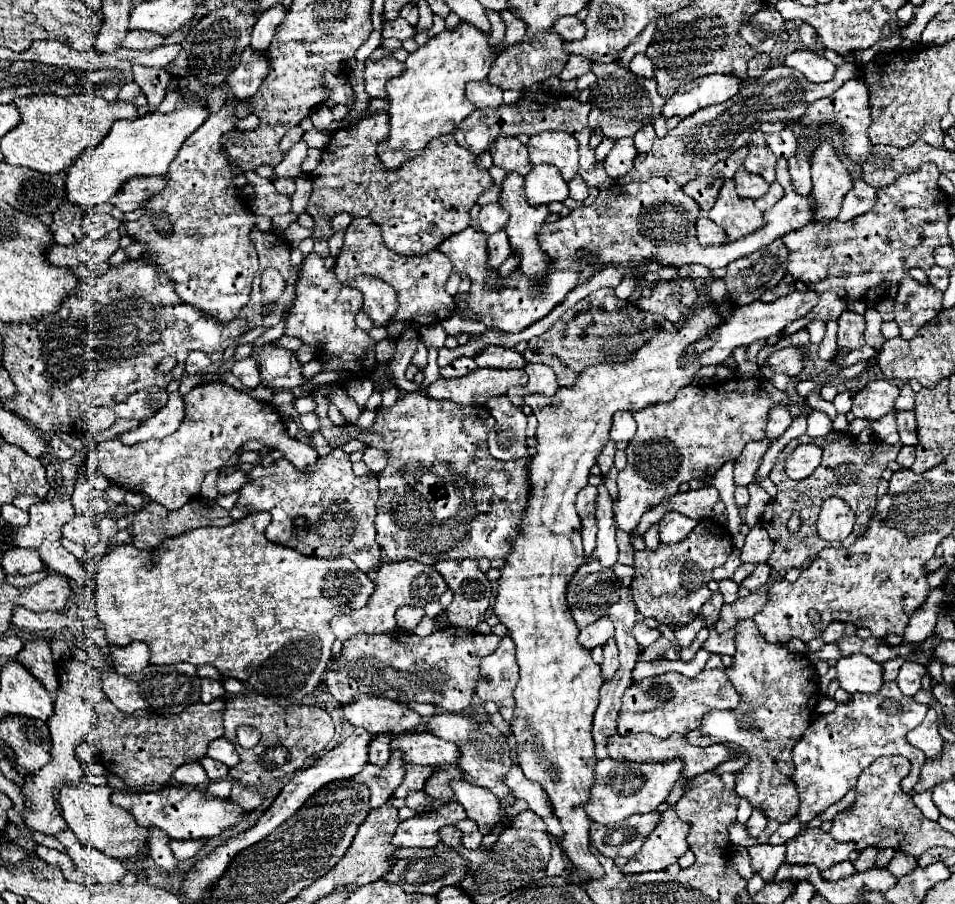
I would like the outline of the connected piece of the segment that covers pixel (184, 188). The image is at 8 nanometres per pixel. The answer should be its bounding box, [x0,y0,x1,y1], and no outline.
[125,100,259,321]

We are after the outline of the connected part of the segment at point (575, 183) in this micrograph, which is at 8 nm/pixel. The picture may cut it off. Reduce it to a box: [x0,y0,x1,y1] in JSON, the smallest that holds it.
[569,175,587,201]

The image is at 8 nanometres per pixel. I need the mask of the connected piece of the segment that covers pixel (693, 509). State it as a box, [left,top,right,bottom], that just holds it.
[633,489,719,533]

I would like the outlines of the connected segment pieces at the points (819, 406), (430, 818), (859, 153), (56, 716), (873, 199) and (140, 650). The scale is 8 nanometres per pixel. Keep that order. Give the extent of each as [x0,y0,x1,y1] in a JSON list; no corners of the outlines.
[[807,391,837,419],[393,801,467,847],[801,75,873,165],[21,689,97,835],[839,179,877,221],[111,641,149,675]]

